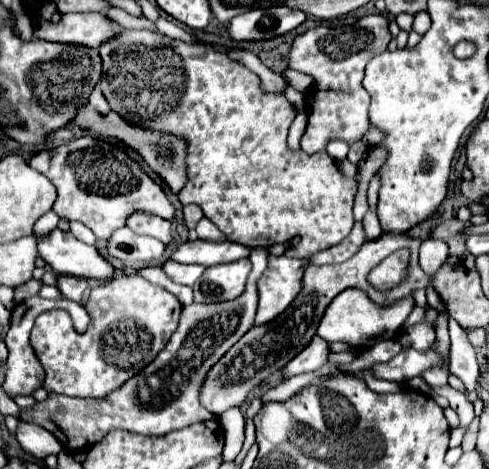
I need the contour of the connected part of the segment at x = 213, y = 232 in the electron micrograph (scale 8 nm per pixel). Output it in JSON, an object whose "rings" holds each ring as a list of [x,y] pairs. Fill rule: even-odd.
{"rings":[[[203,217],[200,222],[198,222],[198,228],[196,228],[196,234],[198,234],[198,238],[202,238],[202,240],[216,241],[222,242],[226,241],[227,238],[223,233],[208,220],[208,218]]]}

